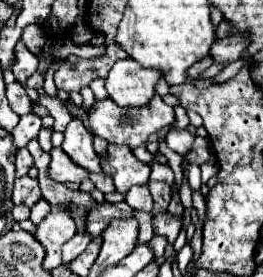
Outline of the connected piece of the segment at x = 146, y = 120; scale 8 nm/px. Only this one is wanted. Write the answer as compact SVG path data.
M160 95L152 97L148 105L142 105L142 107L118 107L110 97L104 99L104 101L94 101L92 105L92 111L84 111L82 105L74 105L72 101L64 101L64 105L68 107L70 115L72 117L78 117L82 119L84 127L92 133L92 135L98 135L102 139L106 139L108 143L116 143L116 145L126 145L130 149L138 147L138 145L144 145L148 135L150 133L156 133L158 129L162 129L164 125L172 123L174 121L174 109L170 105L166 105L162 101Z

